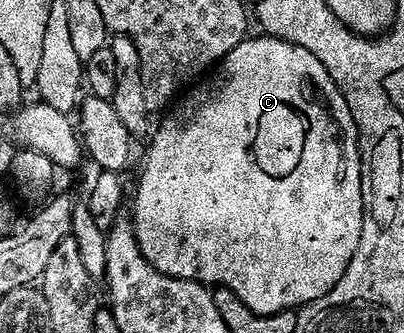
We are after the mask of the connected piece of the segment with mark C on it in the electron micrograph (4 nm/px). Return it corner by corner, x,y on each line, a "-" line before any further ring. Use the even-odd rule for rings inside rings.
249,37
224,59
224,83
217,94
212,90
204,90
197,98
186,99
163,119
165,122
161,124
160,131
151,135
152,147
148,150
140,183
136,186
136,203
133,206
131,203
130,206
130,221
136,230
142,256
151,266
158,268
158,272
171,278
234,292
234,296
238,296
238,300
242,300
242,304
246,304
246,308
256,314
277,314
283,310
295,311
311,302
322,300
322,296
329,294
338,280
342,280
362,240
364,193
360,167
360,133
356,130
356,121
342,92
334,80
330,80
330,72
322,68
322,60
306,52
306,48
298,48
283,42
281,38
259,37

